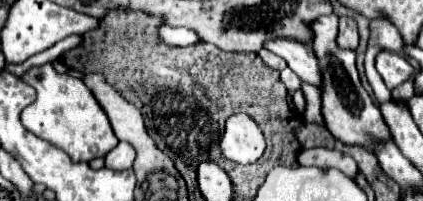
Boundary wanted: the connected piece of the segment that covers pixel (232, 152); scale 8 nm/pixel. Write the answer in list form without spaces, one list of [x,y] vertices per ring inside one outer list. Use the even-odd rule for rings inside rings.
[[[237,113],[227,119],[221,153],[229,161],[251,165],[263,155],[265,148],[265,137],[259,125],[247,113]]]

